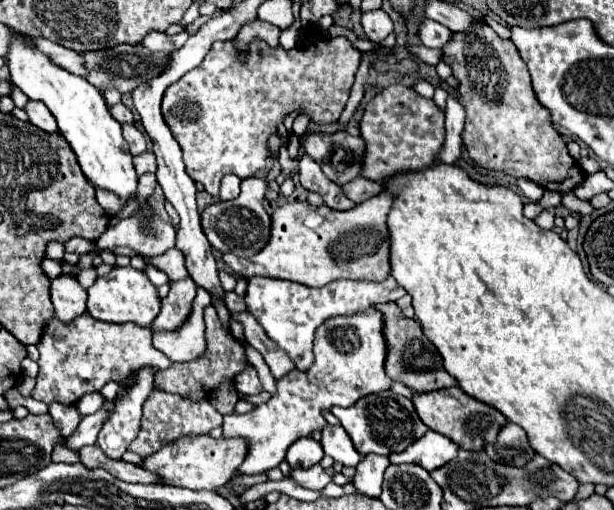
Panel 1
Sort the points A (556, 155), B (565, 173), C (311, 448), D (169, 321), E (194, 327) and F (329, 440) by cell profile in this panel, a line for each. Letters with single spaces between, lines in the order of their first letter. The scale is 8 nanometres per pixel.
A B
C
D
E
F

